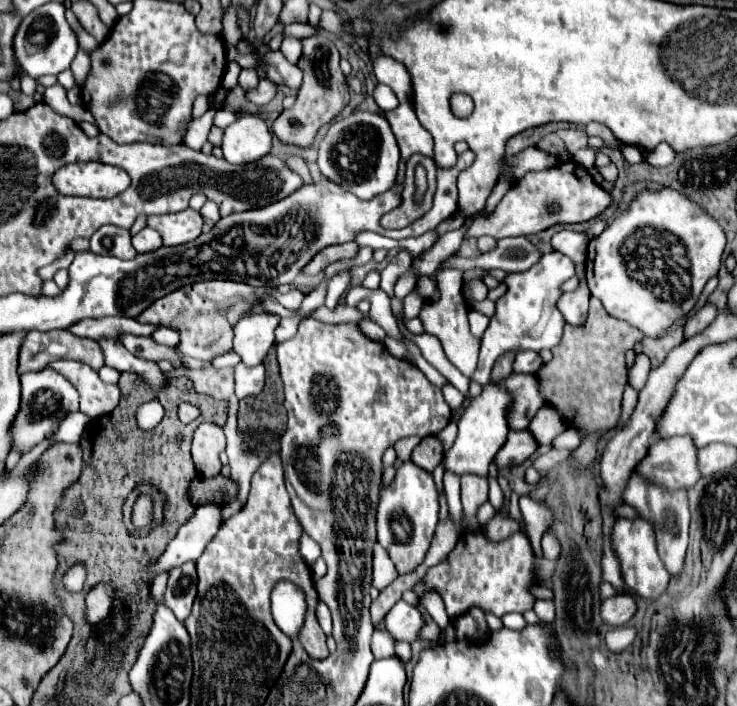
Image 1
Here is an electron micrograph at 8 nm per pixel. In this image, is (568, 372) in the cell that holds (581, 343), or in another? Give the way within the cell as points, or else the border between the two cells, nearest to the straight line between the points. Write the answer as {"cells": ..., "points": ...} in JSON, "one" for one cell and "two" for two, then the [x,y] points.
{"cells":"one","points":[[576,358]]}

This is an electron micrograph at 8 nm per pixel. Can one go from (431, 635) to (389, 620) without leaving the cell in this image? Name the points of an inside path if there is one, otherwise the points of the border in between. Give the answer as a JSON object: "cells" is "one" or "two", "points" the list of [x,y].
{"cells":"two","points":[[417,606],[417,608],[420,610],[420,613],[423,614],[424,620],[423,628],[419,630],[419,638]]}

